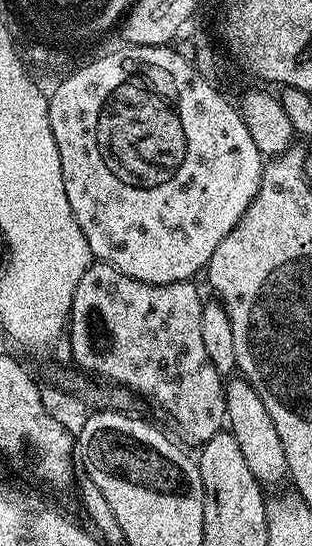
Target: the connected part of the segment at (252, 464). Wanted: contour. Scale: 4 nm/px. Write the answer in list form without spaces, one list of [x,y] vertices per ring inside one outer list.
[[[240,377],[230,378],[223,387],[225,392],[226,424],[231,435],[235,437],[236,444],[247,467],[257,481],[263,485],[275,485],[284,481],[288,471],[286,469],[286,455],[283,453],[282,442],[275,433],[271,419],[267,417],[259,395],[251,389],[248,382]]]

